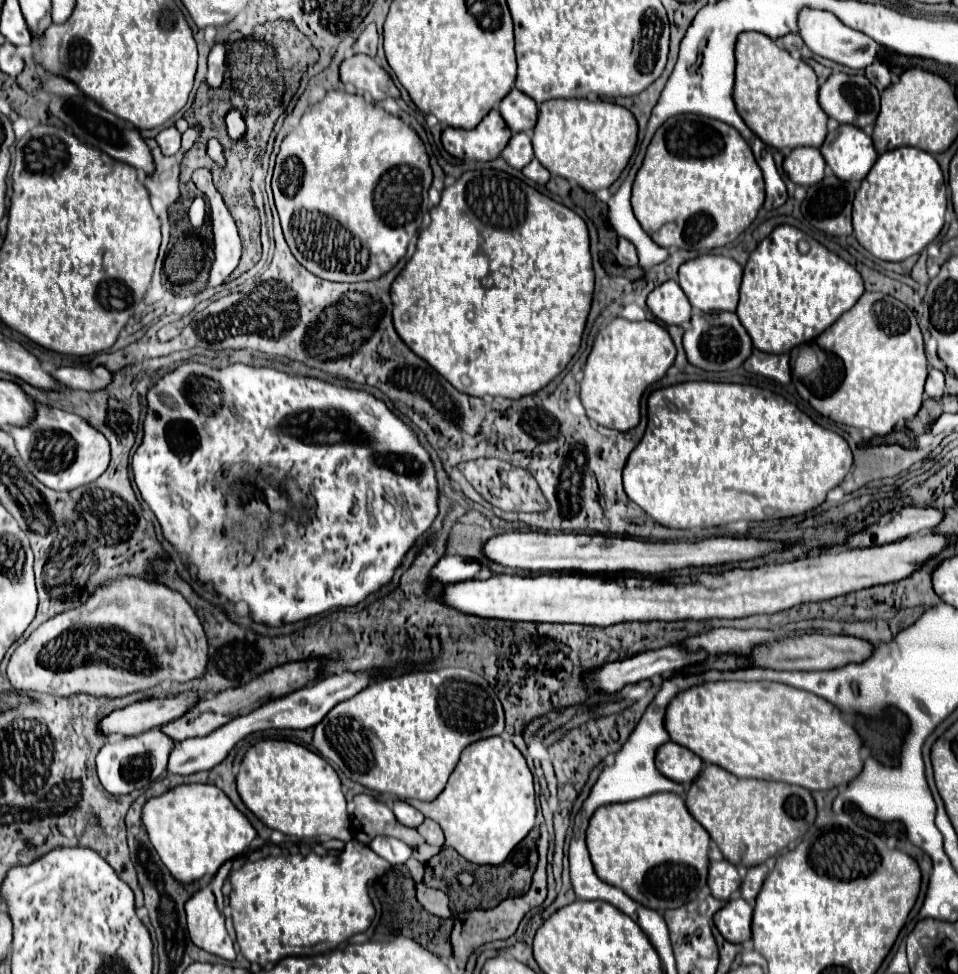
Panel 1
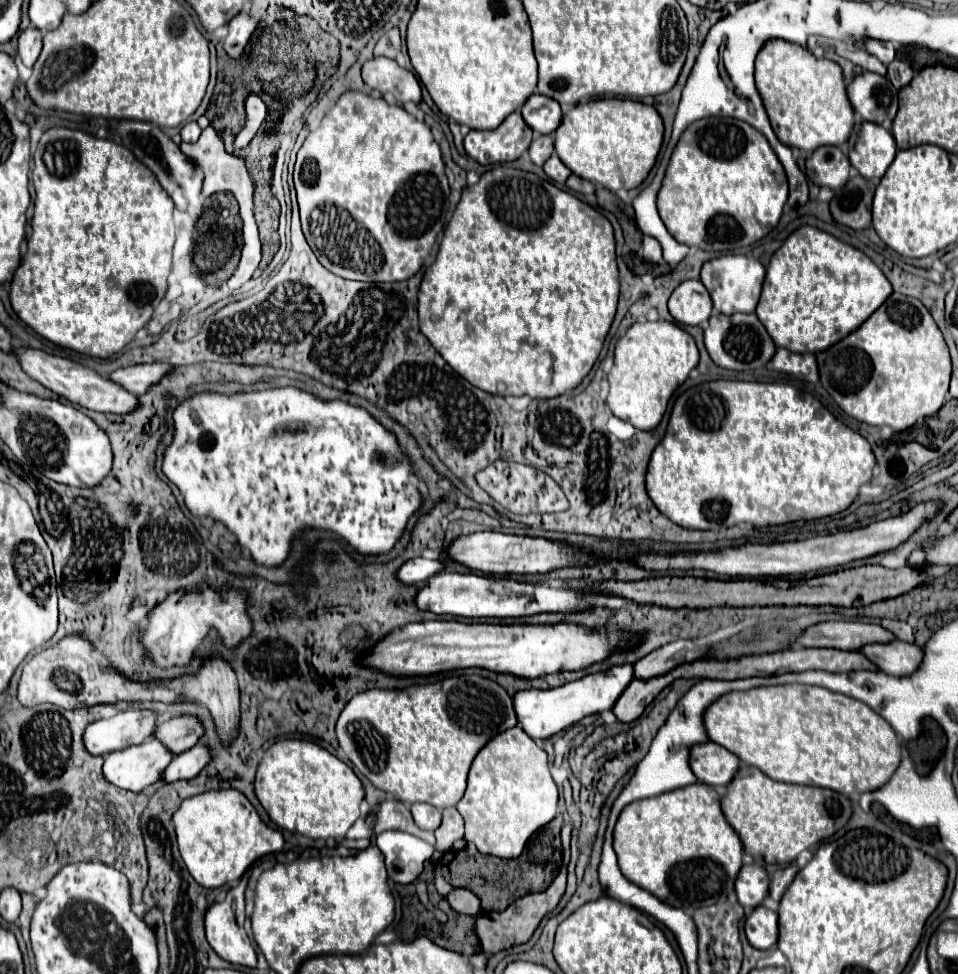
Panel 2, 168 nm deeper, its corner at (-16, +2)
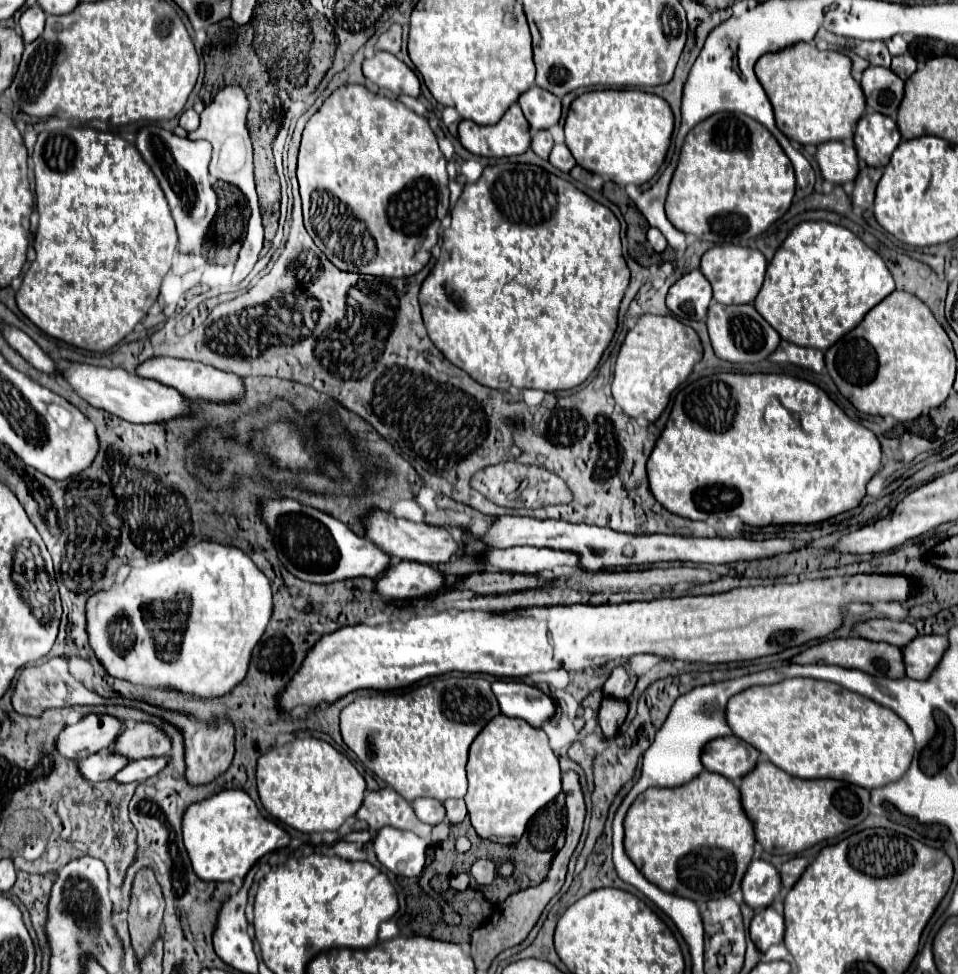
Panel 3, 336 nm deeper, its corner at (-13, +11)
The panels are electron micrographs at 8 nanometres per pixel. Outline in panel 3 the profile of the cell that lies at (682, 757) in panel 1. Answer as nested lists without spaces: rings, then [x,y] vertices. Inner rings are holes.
[[[723,737],[713,739],[703,753],[703,765],[705,769],[713,773],[721,773],[727,779],[739,783],[759,761],[759,753],[755,747],[751,747],[745,741],[739,741],[737,737]]]

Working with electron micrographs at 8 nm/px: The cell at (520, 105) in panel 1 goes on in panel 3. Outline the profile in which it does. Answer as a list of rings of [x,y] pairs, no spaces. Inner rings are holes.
[[[537,85],[519,97],[519,105],[533,129],[549,129],[561,119],[559,97]]]

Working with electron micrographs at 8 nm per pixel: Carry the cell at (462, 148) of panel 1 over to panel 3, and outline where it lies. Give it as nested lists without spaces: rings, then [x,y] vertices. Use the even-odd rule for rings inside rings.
[[[513,103],[503,119],[495,125],[477,125],[473,121],[459,123],[459,141],[473,155],[511,157],[521,155],[531,145],[531,127],[519,107]]]

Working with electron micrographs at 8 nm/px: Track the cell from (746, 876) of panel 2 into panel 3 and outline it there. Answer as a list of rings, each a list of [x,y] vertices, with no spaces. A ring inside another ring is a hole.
[[[755,859],[755,861],[751,861],[751,865],[743,877],[741,889],[743,889],[745,903],[751,909],[765,909],[765,907],[773,905],[773,901],[781,893],[779,871],[771,863],[767,863],[763,859]]]

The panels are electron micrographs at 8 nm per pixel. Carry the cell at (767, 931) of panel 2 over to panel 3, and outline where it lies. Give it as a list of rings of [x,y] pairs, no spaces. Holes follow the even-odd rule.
[[[761,909],[753,917],[749,933],[751,933],[751,939],[757,945],[757,949],[761,953],[765,953],[771,945],[783,943],[783,933],[785,933],[783,915],[779,915],[775,909]]]

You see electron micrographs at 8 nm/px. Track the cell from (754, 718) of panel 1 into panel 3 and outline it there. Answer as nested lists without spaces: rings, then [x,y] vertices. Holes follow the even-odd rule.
[[[785,679],[771,687],[751,687],[727,705],[733,733],[799,779],[841,779],[865,789],[899,781],[915,753],[907,723],[891,709],[819,679]]]

